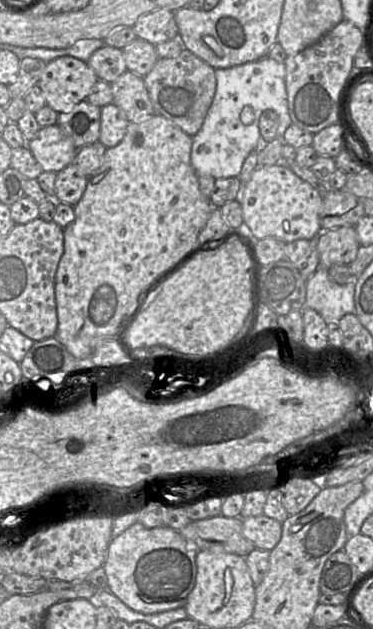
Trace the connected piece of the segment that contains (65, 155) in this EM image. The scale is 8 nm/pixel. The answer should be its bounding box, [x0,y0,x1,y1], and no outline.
[27,125,77,173]

